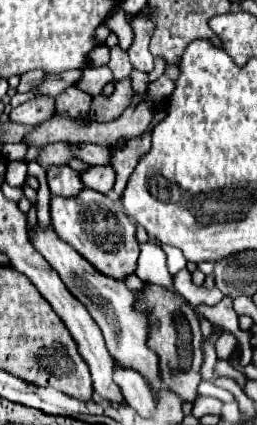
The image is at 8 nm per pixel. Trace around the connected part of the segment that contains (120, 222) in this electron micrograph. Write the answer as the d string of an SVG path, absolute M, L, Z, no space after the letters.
M83 189L79 199L51 197L51 225L63 241L71 243L71 247L103 275L123 281L127 275L135 273L139 257L135 223L125 215L121 203L111 201L107 195L97 195L97 191Z

